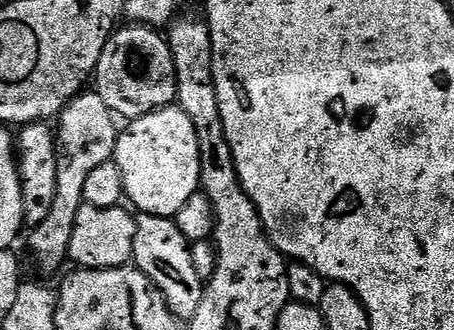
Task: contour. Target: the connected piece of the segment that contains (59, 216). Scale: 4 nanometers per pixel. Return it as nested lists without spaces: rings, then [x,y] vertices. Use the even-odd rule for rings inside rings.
[[[83,92],[76,95],[58,115],[56,197],[52,202],[52,211],[48,212],[48,216],[38,226],[29,231],[30,246],[38,254],[44,267],[54,268],[58,261],[64,263],[67,261],[72,228],[79,208],[84,204],[85,181],[88,180],[88,175],[93,169],[113,159],[120,133],[120,126],[117,124],[119,125],[115,115],[110,113],[108,104],[100,100],[97,92]]]

